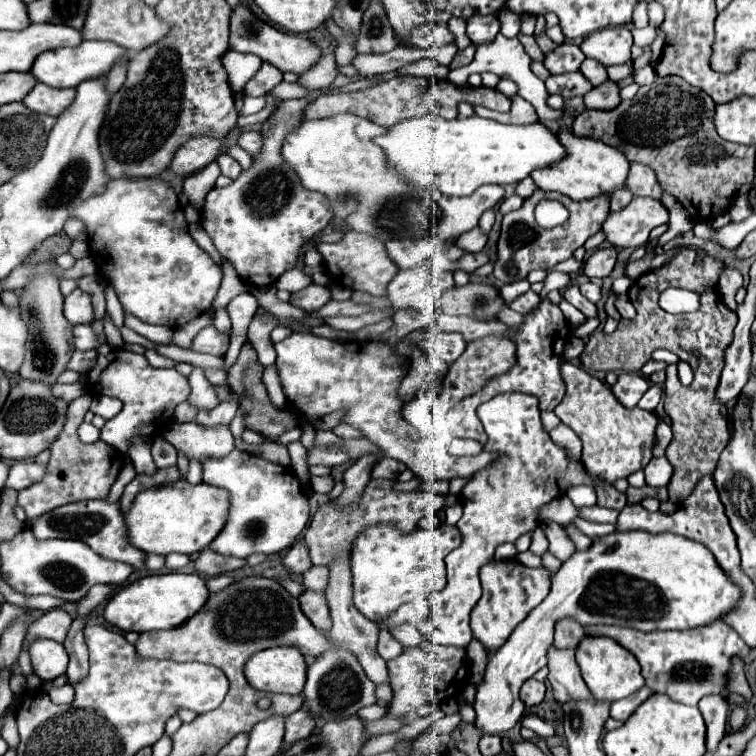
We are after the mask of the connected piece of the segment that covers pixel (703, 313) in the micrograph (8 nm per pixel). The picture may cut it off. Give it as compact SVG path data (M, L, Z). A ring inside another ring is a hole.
M681 250L667 266L651 270L637 278L637 282L629 288L627 296L637 310L633 320L621 320L619 328L611 334L593 332L587 340L585 352L581 354L581 362L585 358L585 370L603 370L603 372L637 372L657 348L665 348L675 352L681 360L685 360L695 374L695 382L691 386L683 386L675 381L674 365L666 368L665 412L671 418L673 440L665 450L667 460L673 466L673 476L669 482L669 500L673 504L683 502L699 484L699 478L713 474L719 454L727 444L727 410L715 402L715 390L719 386L721 370L723 370L723 350L731 344L733 328L737 324L735 312L731 312L717 294L719 274L724 263L710 256L705 256L700 265L696 264L693 250ZM667 288L685 288L701 294L701 308L693 314L665 314L659 308L659 294Z

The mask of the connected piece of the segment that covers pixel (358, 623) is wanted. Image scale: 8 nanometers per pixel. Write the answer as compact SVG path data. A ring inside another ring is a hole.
M349 554L343 558L337 558L331 562L329 566L329 586L327 586L327 604L329 604L329 612L331 612L331 620L333 620L333 628L331 628L331 636L347 646L359 660L359 664L363 666L367 678L375 684L381 682L389 682L389 672L387 672L387 664L385 660L377 654L377 638L379 638L379 626L367 618L363 618L363 614L359 614L359 610L355 610L355 604L351 600L353 596L353 586L351 586L351 562L349 562Z

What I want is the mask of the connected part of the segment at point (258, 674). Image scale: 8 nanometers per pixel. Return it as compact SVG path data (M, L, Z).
M291 646L267 648L253 654L245 664L247 682L263 692L301 694L307 664L303 654Z

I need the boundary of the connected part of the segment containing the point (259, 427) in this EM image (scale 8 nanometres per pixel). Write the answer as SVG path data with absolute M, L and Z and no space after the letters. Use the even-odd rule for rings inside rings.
M243 344L241 354L239 354L239 360L235 362L235 366L233 366L233 368L229 370L229 374L227 374L227 384L229 384L231 392L233 392L233 394L237 396L237 400L239 400L239 410L241 410L241 414L245 416L245 426L247 426L249 430L259 432L259 434L265 436L269 442L277 442L277 438L279 438L283 432L295 428L299 422L297 422L295 416L291 416L289 410L279 410L279 408L275 408L275 406L271 404L271 400L269 400L269 396L267 396L267 390L265 390L265 386L263 386L263 382L261 382L261 372L263 372L263 366L257 362L257 352L255 352L249 344Z

